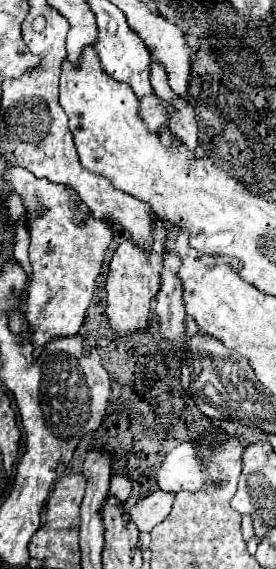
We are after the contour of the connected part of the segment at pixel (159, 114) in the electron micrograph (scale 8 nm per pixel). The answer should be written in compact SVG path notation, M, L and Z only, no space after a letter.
M143 96L139 100L139 114L147 126L147 130L157 130L165 120L165 112L159 108L159 100L155 96Z

